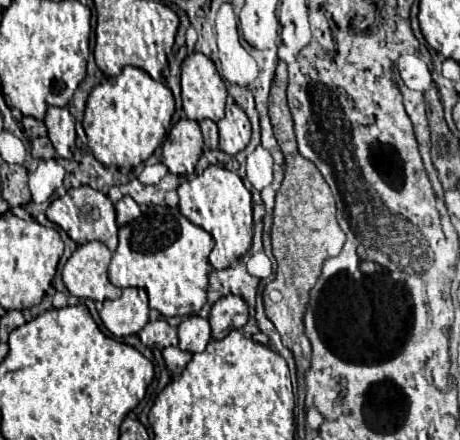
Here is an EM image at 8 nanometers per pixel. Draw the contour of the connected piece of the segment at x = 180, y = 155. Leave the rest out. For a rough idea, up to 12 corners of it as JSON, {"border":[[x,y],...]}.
{"border":[[177,121],[163,143],[163,163],[187,177],[203,137],[199,123]]}

